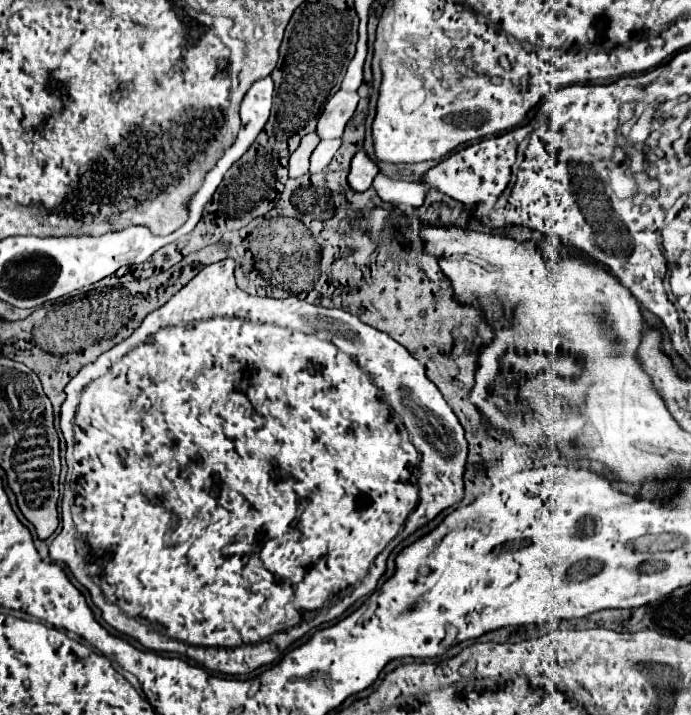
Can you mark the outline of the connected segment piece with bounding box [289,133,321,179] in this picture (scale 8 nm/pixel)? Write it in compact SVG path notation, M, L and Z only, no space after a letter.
M309 133L303 137L299 149L289 157L289 177L301 177L309 171L309 157L313 153L313 149L319 145L319 135L317 133Z

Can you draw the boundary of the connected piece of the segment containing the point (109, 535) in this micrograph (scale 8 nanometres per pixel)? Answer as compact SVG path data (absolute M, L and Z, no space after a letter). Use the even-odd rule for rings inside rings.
M223 259L223 261L217 261L217 263L201 269L197 273L197 277L193 277L163 307L159 307L157 311L153 311L145 317L141 327L129 337L129 345L139 343L139 345L135 345L135 349L127 349L127 353L123 353L123 357L115 357L115 361L107 361L107 353L103 353L95 363L83 367L69 381L69 389L79 391L79 387L81 387L81 393L79 393L79 403L77 403L75 419L73 419L73 451L71 451L71 459L67 457L69 471L67 471L65 495L63 495L61 505L62 530L55 537L55 541L49 545L49 555L54 563L62 563L63 560L68 567L71 567L71 571L79 579L79 583L83 583L91 591L93 603L101 609L103 619L113 629L139 641L145 649L181 653L185 657L199 659L197 663L203 663L205 667L209 667L213 671L221 671L221 673L229 673L229 675L245 675L245 673L253 673L255 669L259 669L263 665L275 663L293 641L299 641L303 635L307 635L311 629L319 627L321 623L341 617L345 607L351 607L357 599L373 593L379 579L383 577L383 573L387 569L387 557L393 553L393 549L401 541L405 541L411 533L415 533L419 527L423 527L425 523L435 519L441 511L445 511L447 507L451 507L463 499L467 439L465 439L465 431L463 431L457 415L447 405L447 401L443 399L439 389L425 377L425 369L419 365L419 361L415 361L403 345L399 345L397 341L387 337L387 333L381 333L381 331L361 323L359 317L355 317L347 311L315 307L297 297L269 299L269 297L247 295L245 291L241 291L235 285L233 269L235 269L233 259ZM419 461L421 461L421 467L419 467L419 485L417 485L415 469L417 469Z

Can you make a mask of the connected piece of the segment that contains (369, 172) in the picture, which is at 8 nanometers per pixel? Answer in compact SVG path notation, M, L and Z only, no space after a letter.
M359 151L351 161L351 171L347 179L355 191L367 191L377 173L379 173L379 167L367 157L365 151Z

